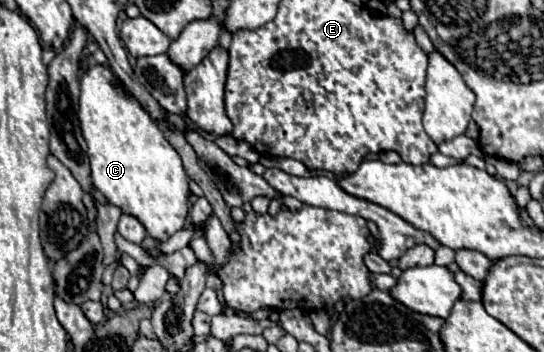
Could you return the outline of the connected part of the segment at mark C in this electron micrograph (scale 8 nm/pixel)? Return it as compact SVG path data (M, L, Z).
M90 66L80 80L80 128L88 144L90 178L94 188L108 204L118 206L142 222L146 234L166 242L174 232L184 228L188 216L188 174L180 154L170 146L150 114L112 84L112 70Z

